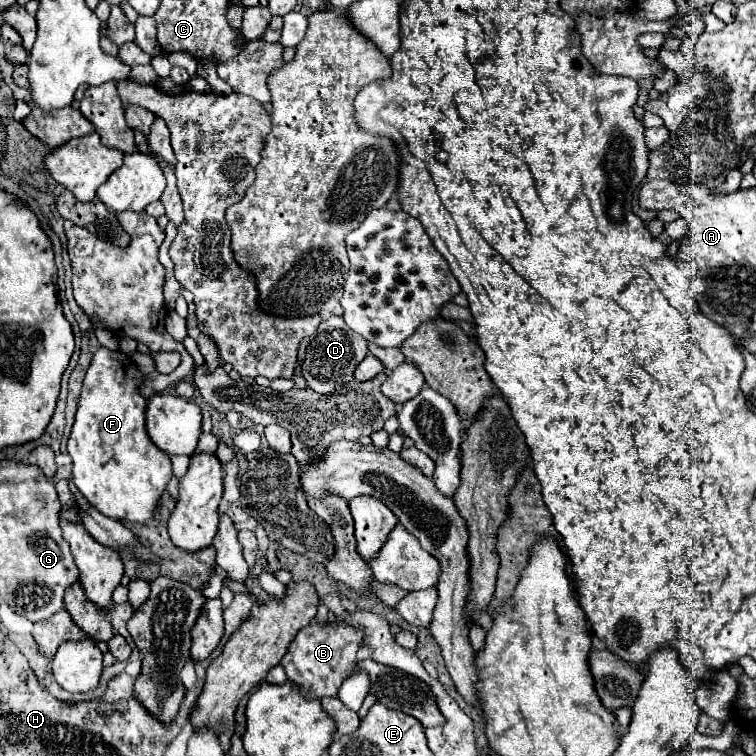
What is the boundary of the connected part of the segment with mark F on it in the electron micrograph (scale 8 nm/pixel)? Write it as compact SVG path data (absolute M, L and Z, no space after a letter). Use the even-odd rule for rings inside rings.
M97 350L83 380L73 430L67 442L67 452L73 460L73 484L89 500L93 508L97 508L101 514L113 520L149 520L149 516L153 516L153 512L157 510L159 498L165 492L169 478L173 476L169 456L151 442L145 428L147 398L139 394L143 378L145 376L137 370L135 362L127 354L113 350Z

